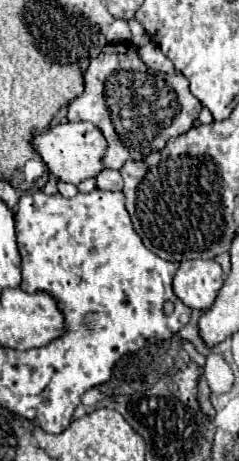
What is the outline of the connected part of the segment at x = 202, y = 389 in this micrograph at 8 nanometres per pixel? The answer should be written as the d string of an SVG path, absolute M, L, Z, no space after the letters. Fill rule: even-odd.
M204 372L198 378L198 402L200 402L200 408L204 410L204 416L208 416L208 418L214 418L216 416L216 410L210 404L210 388L206 384Z

